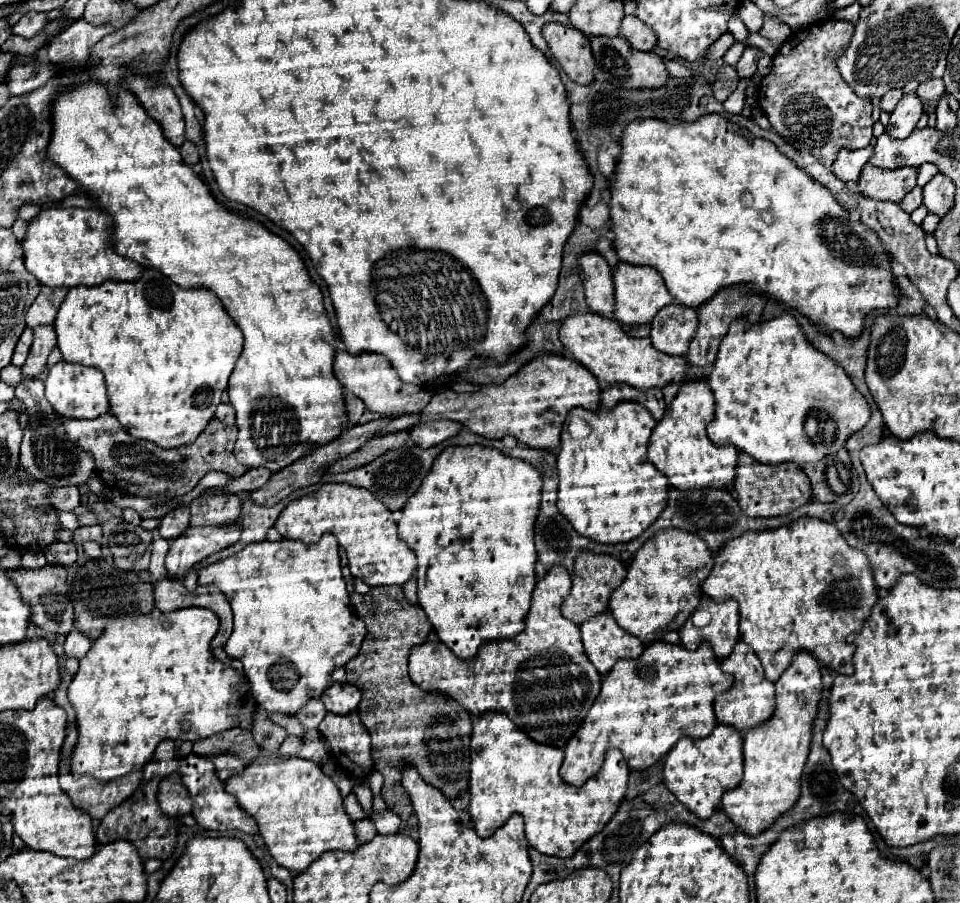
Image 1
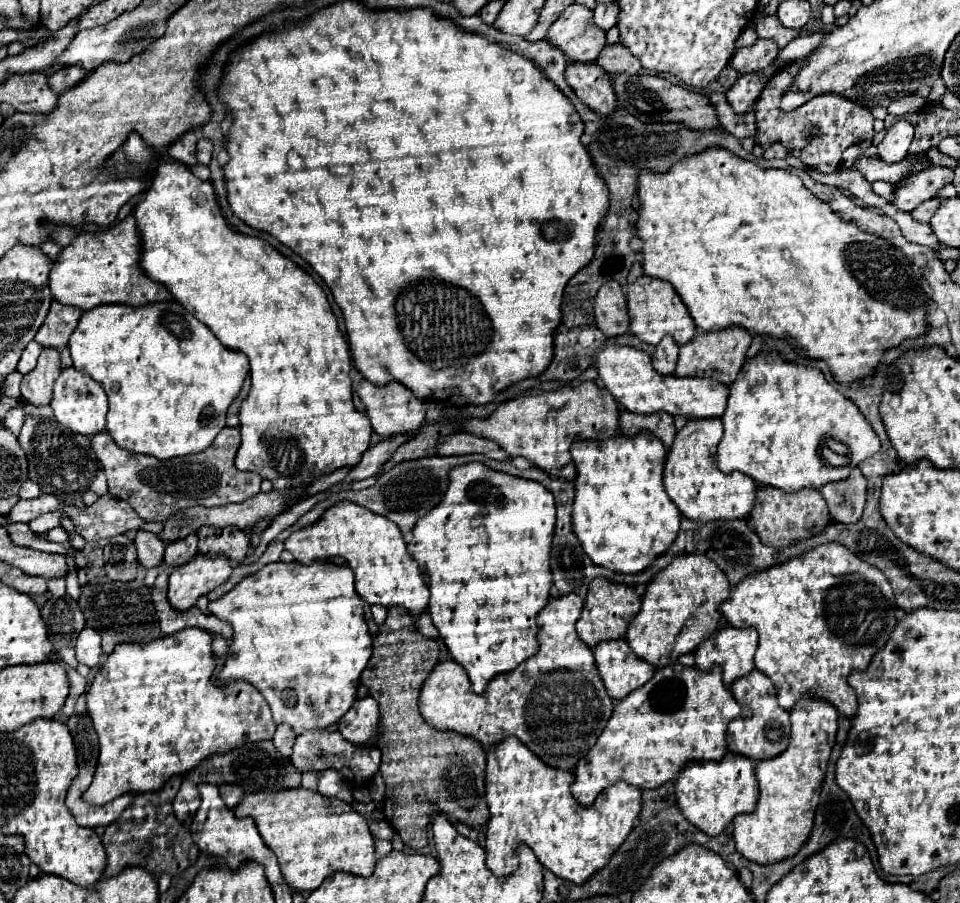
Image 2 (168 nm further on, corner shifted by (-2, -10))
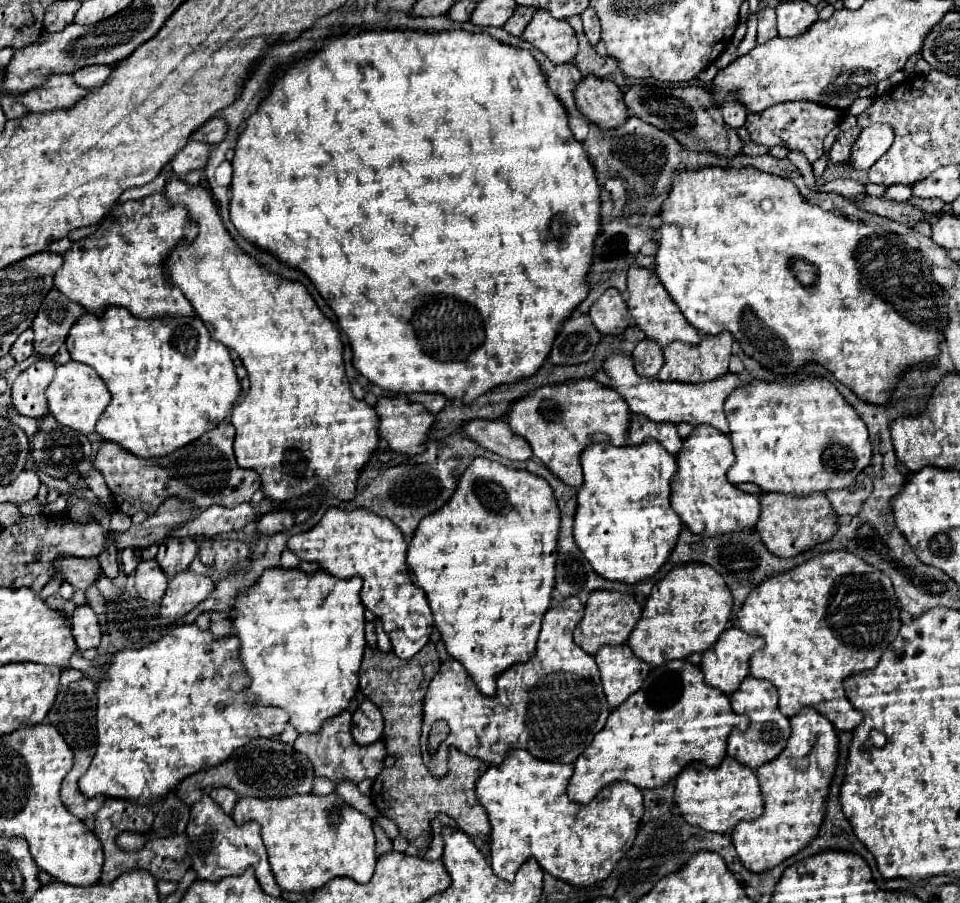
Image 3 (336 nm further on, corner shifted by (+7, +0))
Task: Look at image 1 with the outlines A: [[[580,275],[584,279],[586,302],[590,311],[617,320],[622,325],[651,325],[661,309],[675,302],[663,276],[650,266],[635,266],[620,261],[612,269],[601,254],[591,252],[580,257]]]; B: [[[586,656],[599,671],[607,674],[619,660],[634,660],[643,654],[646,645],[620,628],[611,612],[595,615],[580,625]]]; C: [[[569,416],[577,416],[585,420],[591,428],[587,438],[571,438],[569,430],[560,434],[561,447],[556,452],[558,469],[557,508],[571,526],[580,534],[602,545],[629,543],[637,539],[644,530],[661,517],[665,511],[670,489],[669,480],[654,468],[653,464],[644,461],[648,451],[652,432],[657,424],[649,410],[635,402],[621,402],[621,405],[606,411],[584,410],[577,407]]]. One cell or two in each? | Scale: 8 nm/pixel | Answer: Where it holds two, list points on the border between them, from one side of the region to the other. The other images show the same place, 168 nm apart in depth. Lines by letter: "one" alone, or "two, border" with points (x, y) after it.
A: two, border (614, 269), (612, 271), (614, 318)
B: one
C: one

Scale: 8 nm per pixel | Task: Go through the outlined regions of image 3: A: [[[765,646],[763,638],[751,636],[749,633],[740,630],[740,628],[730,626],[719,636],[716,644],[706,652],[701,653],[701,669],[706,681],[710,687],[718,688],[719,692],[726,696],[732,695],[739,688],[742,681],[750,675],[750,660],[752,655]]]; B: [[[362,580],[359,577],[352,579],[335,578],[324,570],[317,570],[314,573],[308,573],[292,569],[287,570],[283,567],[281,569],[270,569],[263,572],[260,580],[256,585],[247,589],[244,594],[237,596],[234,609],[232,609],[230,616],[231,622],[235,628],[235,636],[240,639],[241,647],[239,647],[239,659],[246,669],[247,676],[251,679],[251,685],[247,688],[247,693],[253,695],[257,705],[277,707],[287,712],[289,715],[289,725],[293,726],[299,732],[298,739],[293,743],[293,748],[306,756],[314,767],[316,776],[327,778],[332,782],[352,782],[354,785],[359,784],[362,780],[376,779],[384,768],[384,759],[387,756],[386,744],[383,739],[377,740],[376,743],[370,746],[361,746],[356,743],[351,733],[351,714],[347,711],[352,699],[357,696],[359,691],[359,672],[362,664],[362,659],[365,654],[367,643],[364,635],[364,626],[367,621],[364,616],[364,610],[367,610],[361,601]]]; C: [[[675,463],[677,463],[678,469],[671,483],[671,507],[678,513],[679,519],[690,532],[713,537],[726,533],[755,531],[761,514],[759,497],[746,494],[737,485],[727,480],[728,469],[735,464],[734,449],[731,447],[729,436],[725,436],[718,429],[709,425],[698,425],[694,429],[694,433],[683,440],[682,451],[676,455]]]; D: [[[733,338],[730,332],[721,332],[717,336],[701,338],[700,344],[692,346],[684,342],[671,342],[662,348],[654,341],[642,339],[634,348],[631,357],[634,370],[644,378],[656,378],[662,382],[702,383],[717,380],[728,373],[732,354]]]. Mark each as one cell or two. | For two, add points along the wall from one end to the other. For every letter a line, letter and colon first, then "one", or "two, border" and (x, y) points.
A: one
B: two, border (346, 711), (331, 717), (315, 733), (299, 733)
C: one
D: two, border (663, 348), (663, 364), (656, 377)

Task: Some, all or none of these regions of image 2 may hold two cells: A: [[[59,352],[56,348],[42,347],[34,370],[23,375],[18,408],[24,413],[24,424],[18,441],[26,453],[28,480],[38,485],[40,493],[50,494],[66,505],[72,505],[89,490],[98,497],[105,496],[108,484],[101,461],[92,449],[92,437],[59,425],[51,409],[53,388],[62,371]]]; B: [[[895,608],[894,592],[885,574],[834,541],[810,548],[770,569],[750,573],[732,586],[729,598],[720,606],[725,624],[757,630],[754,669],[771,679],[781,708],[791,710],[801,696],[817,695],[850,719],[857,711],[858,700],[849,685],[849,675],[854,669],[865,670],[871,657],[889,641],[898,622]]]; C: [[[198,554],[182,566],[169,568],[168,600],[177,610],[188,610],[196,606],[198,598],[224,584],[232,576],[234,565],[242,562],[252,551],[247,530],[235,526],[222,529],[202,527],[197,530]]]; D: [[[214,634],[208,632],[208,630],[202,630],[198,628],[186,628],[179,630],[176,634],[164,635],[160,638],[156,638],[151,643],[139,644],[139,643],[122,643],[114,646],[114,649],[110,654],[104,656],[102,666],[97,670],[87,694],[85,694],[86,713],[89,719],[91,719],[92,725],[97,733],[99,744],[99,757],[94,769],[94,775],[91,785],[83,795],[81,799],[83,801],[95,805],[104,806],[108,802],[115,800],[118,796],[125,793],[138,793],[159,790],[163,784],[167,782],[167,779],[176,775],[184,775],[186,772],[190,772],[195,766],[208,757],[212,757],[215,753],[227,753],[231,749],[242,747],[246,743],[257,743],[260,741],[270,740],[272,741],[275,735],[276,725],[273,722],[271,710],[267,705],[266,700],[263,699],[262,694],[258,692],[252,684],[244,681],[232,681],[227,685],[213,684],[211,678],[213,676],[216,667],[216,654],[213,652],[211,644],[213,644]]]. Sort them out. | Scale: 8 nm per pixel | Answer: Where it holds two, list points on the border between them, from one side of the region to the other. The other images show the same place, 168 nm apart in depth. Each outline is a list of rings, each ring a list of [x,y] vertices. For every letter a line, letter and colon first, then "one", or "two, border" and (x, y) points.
A: two, border (20, 399), (35, 405), (49, 404)
B: one
C: two, border (198, 553), (202, 552), (208, 556), (223, 554), (234, 564)
D: one

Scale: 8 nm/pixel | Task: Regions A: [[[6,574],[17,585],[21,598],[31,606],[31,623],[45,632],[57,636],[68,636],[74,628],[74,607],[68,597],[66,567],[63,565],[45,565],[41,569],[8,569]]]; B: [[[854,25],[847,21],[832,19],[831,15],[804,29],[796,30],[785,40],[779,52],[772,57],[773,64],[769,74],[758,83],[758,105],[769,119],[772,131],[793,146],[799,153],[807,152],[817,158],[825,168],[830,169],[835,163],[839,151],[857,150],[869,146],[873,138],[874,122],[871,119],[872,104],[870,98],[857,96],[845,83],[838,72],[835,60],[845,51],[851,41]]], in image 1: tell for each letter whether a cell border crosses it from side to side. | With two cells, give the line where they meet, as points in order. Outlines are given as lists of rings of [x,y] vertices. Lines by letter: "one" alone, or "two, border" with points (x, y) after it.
A: one
B: one

